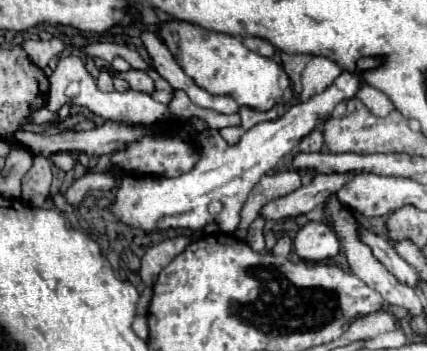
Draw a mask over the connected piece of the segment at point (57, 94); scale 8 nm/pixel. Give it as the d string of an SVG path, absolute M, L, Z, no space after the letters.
M66 56L58 60L56 70L50 76L50 92L48 92L48 104L46 108L52 112L58 112L62 104L78 104L86 106L90 112L102 116L104 120L118 120L118 122L130 122L130 124L146 124L152 126L168 114L168 106L156 102L150 94L128 90L124 94L104 94L96 88L96 80L86 70L80 56Z

